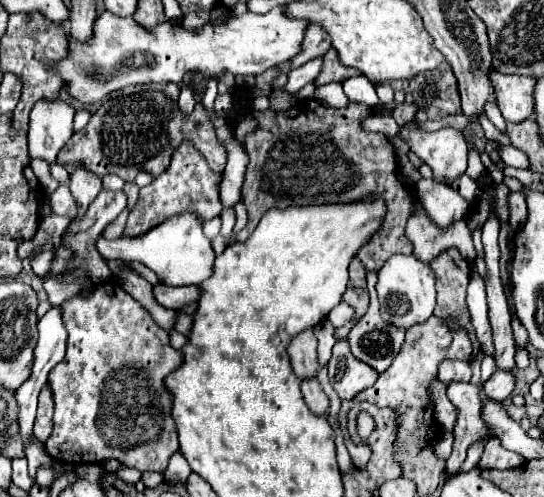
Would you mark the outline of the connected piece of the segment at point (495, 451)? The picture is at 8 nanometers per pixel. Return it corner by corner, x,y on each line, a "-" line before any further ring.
494,436
494,438
486,444
484,456
480,458
478,466
480,466
480,468
500,468
500,470
506,470
506,468
522,466
522,462
526,462
526,458
524,458
522,454
506,450
506,448
500,444
500,440

